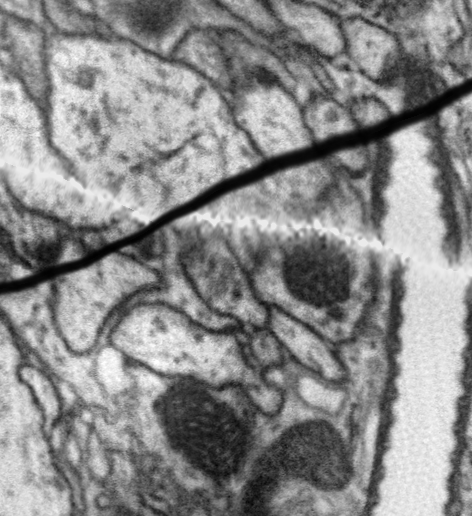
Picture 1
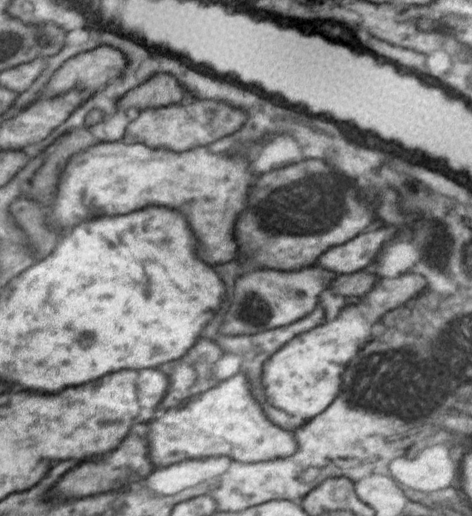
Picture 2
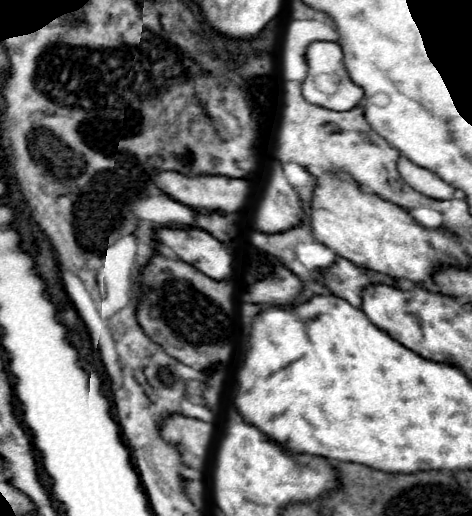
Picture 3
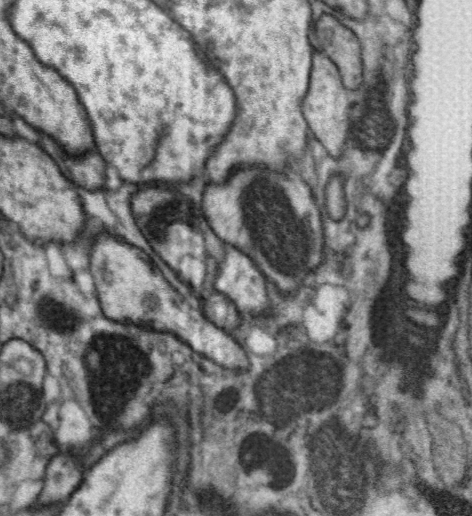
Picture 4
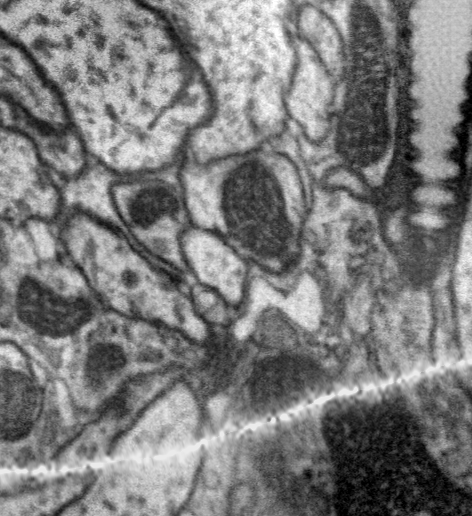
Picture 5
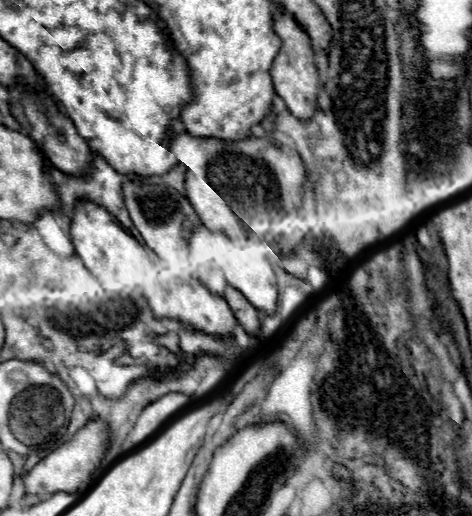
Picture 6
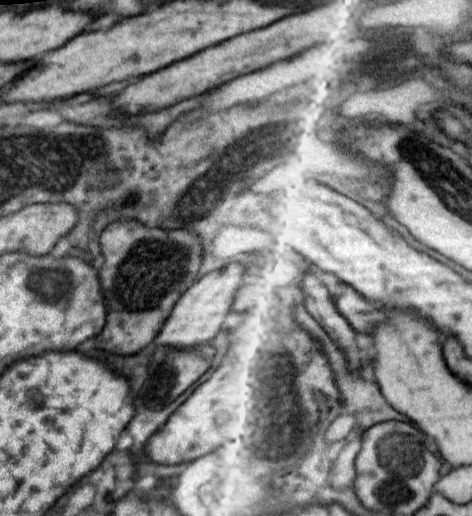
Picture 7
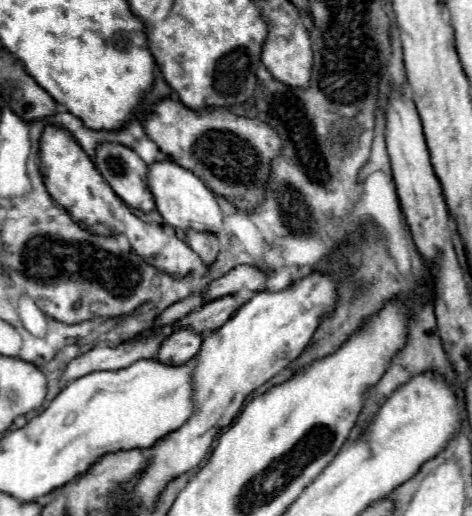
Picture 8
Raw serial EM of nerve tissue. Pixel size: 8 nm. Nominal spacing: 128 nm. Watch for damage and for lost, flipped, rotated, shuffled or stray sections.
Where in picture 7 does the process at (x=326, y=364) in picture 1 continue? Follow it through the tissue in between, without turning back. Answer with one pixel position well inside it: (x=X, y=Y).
(x=197, y=316)

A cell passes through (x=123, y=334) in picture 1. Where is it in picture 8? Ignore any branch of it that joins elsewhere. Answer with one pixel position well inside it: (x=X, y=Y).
(x=69, y=175)

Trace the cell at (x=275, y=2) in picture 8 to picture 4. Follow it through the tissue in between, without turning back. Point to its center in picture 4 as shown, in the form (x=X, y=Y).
(x=326, y=108)

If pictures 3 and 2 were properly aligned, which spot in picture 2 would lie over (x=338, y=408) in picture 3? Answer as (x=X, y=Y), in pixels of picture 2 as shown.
(x=83, y=288)

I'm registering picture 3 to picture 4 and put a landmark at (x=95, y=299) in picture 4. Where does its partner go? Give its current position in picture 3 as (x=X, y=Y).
(x=289, y=179)

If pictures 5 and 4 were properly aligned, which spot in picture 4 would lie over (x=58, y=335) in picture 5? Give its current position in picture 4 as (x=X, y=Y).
(x=67, y=333)

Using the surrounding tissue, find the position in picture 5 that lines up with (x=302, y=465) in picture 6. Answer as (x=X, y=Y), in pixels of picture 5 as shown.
(x=310, y=473)

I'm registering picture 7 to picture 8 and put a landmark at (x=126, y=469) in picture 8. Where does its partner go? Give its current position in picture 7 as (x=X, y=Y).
(x=460, y=335)

